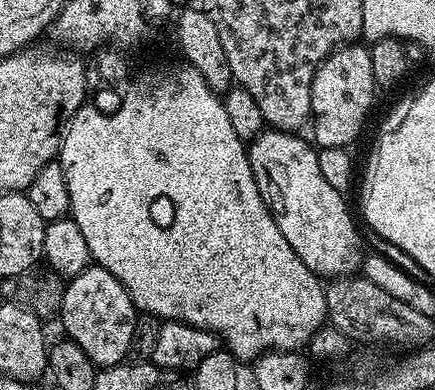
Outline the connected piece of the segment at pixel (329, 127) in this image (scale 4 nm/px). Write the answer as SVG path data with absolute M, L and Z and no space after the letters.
M365 43L343 44L331 56L321 60L312 78L310 91L313 143L318 148L350 148L370 116L374 92L376 85L372 74L372 58Z

